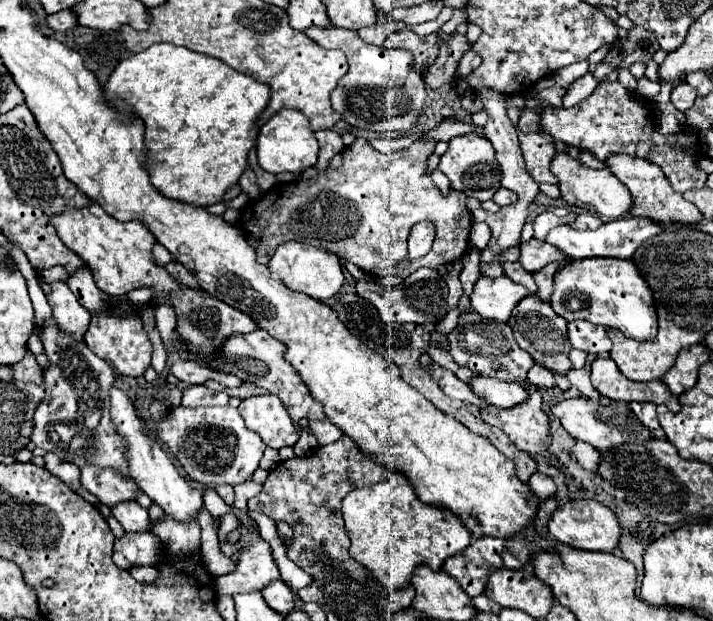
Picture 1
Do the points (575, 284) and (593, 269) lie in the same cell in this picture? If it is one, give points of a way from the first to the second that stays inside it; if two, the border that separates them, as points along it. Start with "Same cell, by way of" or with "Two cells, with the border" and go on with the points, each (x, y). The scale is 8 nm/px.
Same cell, by way of (585, 280)

